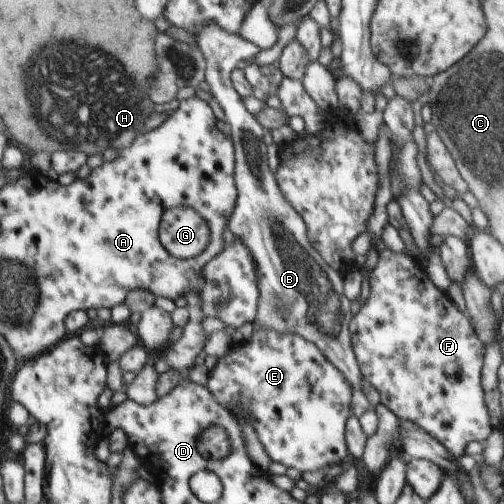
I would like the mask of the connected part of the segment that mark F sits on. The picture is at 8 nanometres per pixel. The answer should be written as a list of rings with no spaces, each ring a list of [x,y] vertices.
[[[381,247],[379,250],[379,260],[374,270],[369,276],[371,293],[359,313],[353,316],[349,322],[349,334],[351,343],[358,361],[363,380],[369,382],[380,393],[380,402],[389,408],[400,421],[410,421],[417,424],[421,429],[424,429],[431,437],[434,437],[438,442],[441,442],[447,451],[452,453],[452,456],[458,460],[465,454],[466,445],[472,440],[483,442],[490,436],[494,430],[490,423],[490,414],[484,403],[484,390],[480,381],[480,371],[484,360],[485,346],[477,337],[473,329],[471,320],[466,313],[460,312],[447,292],[440,291],[430,278],[423,266],[409,256],[406,252],[395,253],[394,251]]]

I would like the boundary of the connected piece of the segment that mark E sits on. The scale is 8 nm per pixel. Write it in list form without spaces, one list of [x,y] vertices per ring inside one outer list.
[[[254,331],[250,340],[235,344],[228,354],[217,360],[216,366],[210,372],[206,388],[214,395],[220,405],[230,407],[240,405],[249,416],[255,431],[258,433],[259,441],[266,449],[267,455],[274,462],[280,462],[284,466],[296,468],[300,472],[310,472],[313,470],[324,470],[349,459],[350,454],[345,441],[346,421],[351,417],[351,398],[353,390],[351,384],[343,377],[343,374],[331,364],[323,355],[323,352],[313,343],[302,338],[300,335],[291,335],[290,333],[277,333],[276,331]]]

